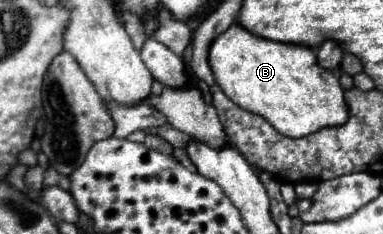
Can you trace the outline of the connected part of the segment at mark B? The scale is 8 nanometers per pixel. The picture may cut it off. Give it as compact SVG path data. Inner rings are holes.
M233 22L209 46L209 66L221 90L241 108L265 116L273 128L289 138L309 136L325 126L347 122L349 110L335 72L317 64L315 50L301 44L273 42L251 34Z

